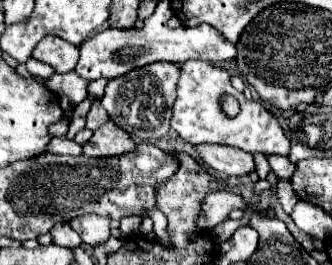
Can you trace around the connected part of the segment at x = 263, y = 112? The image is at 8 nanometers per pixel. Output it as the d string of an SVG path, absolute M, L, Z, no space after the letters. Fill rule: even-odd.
M187 60L181 64L181 78L177 84L177 100L173 106L171 128L191 144L225 144L235 146L245 152L263 152L263 154L289 154L289 136L287 130L281 126L279 116L263 106L261 102L249 102L241 92L231 86L229 72L221 66L201 62L201 60ZM231 94L237 98L241 112L235 118L229 118L221 108L221 98Z

